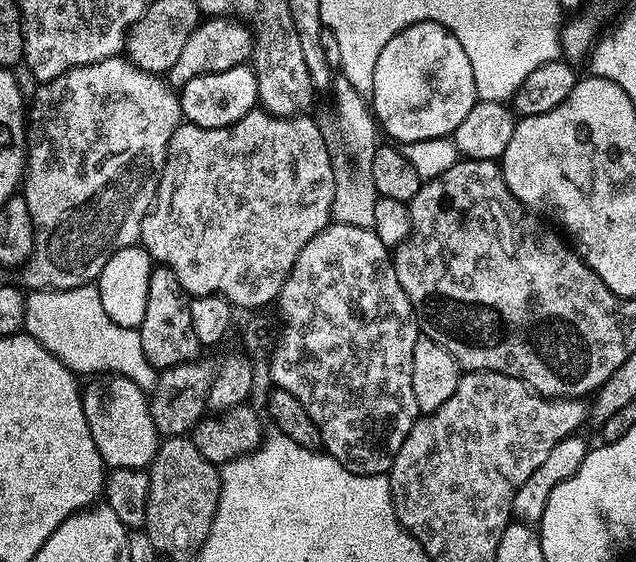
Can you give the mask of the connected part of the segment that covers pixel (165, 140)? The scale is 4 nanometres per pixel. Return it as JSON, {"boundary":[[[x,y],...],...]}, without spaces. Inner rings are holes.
{"boundary":[[[124,56],[107,58],[89,66],[79,66],[66,71],[54,80],[41,82],[35,88],[37,90],[33,92],[32,98],[30,94],[30,105],[26,110],[26,165],[22,179],[22,195],[34,224],[34,248],[31,258],[19,271],[19,274],[21,273],[19,281],[25,287],[32,286],[28,288],[33,291],[69,290],[95,283],[100,277],[102,268],[106,268],[106,260],[110,260],[114,252],[139,243],[142,220],[150,213],[156,200],[156,189],[162,180],[170,136],[174,136],[174,132],[180,127],[182,121],[180,99],[177,91],[172,89],[163,77],[139,70]]]}

